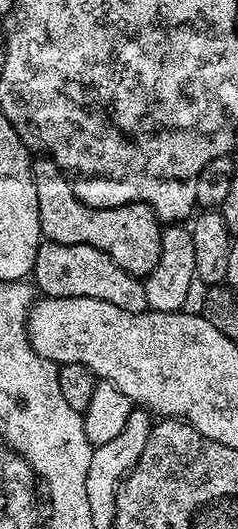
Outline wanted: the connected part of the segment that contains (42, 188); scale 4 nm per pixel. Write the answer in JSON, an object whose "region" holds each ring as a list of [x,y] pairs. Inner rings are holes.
{"region":[[[46,156],[39,159],[34,162],[34,179],[43,239],[56,244],[88,244],[92,248],[100,248],[112,256],[124,272],[145,279],[156,268],[162,251],[164,226],[154,215],[153,208],[143,202],[133,202],[116,208],[93,210],[74,195],[73,182],[55,162]]]}

